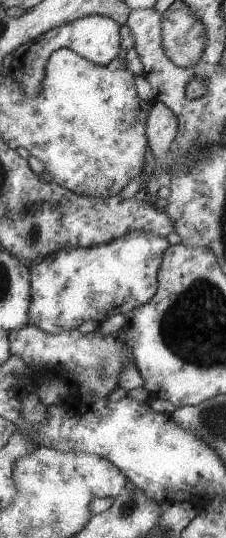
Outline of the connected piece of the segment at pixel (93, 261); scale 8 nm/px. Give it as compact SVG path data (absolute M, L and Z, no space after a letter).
M133 231L112 243L91 248L63 248L47 258L30 265L32 304L29 323L51 334L75 330L86 321L101 324L115 315L126 315L136 307L147 304L156 295L159 271L170 243L165 237L148 232Z

